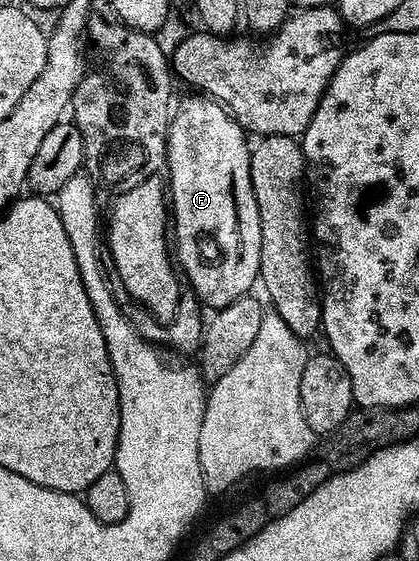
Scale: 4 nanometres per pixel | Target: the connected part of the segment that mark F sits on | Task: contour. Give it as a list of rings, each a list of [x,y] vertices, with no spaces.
[[[189,95],[193,97],[189,97],[186,99],[185,102],[181,105],[181,110],[174,112],[172,114],[170,123],[169,123],[169,138],[167,139],[167,155],[165,156],[165,160],[167,162],[167,174],[169,173],[169,177],[167,175],[167,193],[168,196],[171,198],[171,229],[172,232],[175,234],[177,232],[177,251],[175,247],[175,257],[178,261],[181,260],[181,265],[179,264],[180,272],[183,274],[185,272],[185,277],[187,280],[188,288],[192,289],[194,293],[197,294],[198,301],[204,303],[206,306],[210,305],[210,310],[216,311],[219,309],[222,309],[224,305],[231,304],[232,301],[235,299],[239,299],[240,297],[246,296],[250,292],[249,289],[254,284],[255,286],[258,284],[259,281],[259,274],[261,271],[261,232],[259,231],[259,207],[255,203],[255,191],[251,187],[251,163],[249,162],[249,154],[251,152],[251,145],[250,142],[245,142],[245,137],[247,138],[246,130],[241,128],[240,123],[235,120],[235,118],[232,117],[232,115],[229,113],[229,110],[225,108],[225,106],[220,105],[219,102],[214,101],[212,97],[206,97],[204,95]]]

